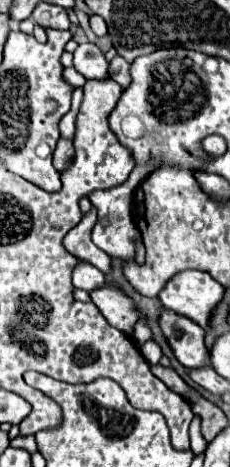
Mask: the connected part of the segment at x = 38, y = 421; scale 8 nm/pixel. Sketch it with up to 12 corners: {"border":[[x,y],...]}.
{"border":[[25,384],[33,416],[19,424],[21,434],[57,426],[62,411],[43,392]]}

